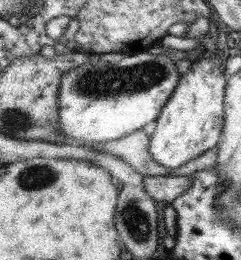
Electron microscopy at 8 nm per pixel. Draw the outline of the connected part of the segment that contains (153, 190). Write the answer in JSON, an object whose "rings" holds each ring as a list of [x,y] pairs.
{"rings":[[[148,176],[145,190],[158,202],[172,203],[182,197],[193,184],[191,176]]]}

